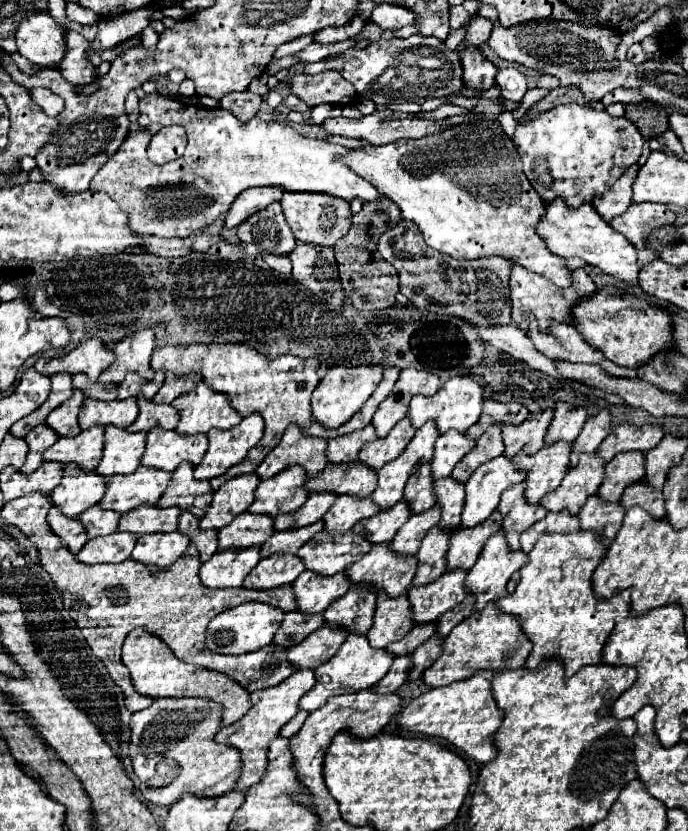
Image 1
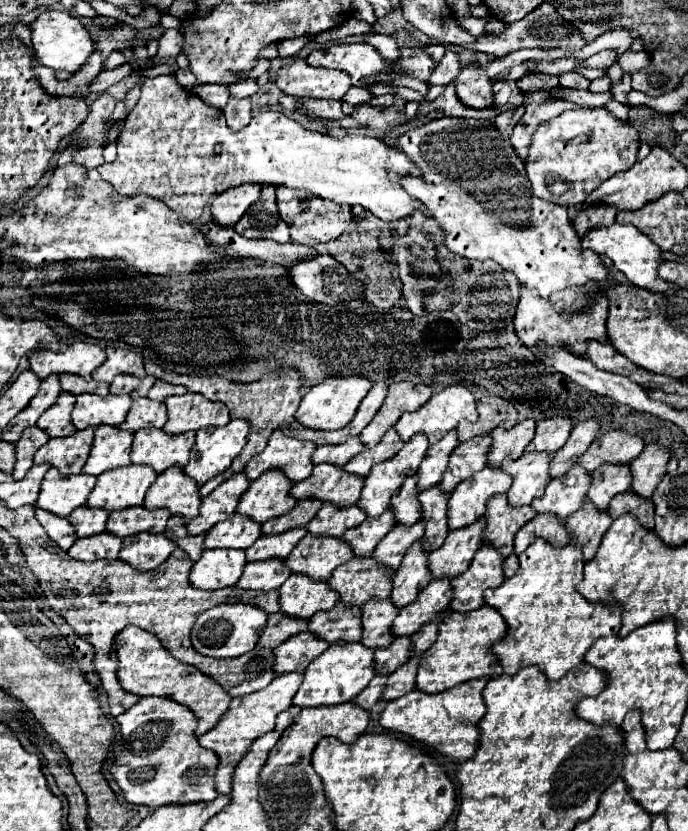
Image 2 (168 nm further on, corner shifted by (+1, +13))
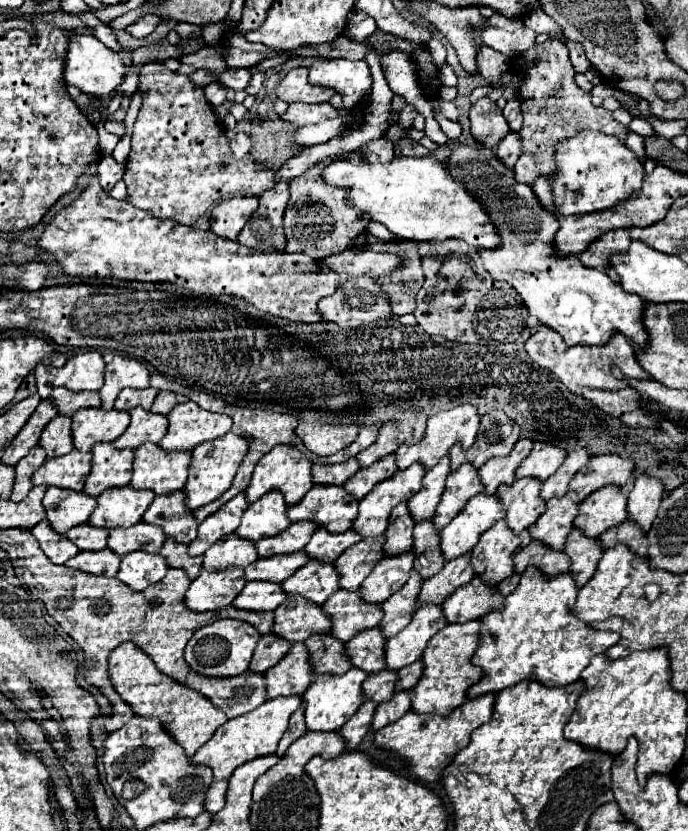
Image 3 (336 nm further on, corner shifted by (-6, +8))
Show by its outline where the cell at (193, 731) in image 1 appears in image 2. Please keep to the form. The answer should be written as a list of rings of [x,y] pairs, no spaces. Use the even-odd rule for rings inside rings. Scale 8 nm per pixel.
[[[143,698],[115,718],[121,728],[119,748],[109,772],[119,784],[125,802],[151,810],[167,804],[195,804],[217,798],[213,778],[217,756],[199,746],[195,738],[195,714],[167,698]]]

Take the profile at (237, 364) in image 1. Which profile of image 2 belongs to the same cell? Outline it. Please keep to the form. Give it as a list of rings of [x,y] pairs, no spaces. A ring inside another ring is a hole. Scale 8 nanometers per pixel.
[[[145,362],[145,370],[147,370],[147,374],[157,376],[157,378],[169,382],[169,384],[181,384],[181,386],[185,386],[189,392],[203,394],[203,396],[205,396],[207,400],[211,400],[211,402],[223,402],[223,404],[229,408],[231,418],[243,418],[243,420],[249,422],[249,442],[245,444],[245,448],[243,448],[241,454],[237,456],[237,460],[235,460],[237,464],[233,462],[223,474],[215,476],[215,480],[209,480],[207,484],[203,484],[203,488],[199,488],[199,496],[201,496],[201,498],[205,498],[205,496],[207,496],[211,490],[215,490],[221,482],[225,482],[225,478],[233,476],[235,472],[243,472],[243,466],[245,466],[255,454],[259,454],[259,452],[265,448],[265,444],[267,444],[267,440],[269,440],[269,436],[271,436],[273,430],[281,430],[283,434],[287,434],[287,436],[291,436],[291,438],[297,438],[297,440],[309,440],[309,442],[313,442],[315,446],[323,446],[323,444],[343,444],[349,436],[359,436],[359,434],[361,434],[361,430],[373,420],[373,416],[375,416],[377,410],[381,408],[381,404],[383,404],[383,400],[385,400],[385,394],[387,394],[387,384],[383,384],[383,382],[373,384],[371,390],[369,390],[369,394],[363,398],[363,402],[361,402],[361,406],[359,406],[355,418],[351,420],[351,424],[347,424],[347,428],[335,430],[335,432],[315,432],[315,430],[309,430],[309,428],[299,426],[297,420],[295,420],[295,412],[297,412],[297,408],[299,408],[299,400],[303,398],[303,392],[305,392],[305,386],[303,386],[305,382],[303,382],[303,378],[299,376],[299,372],[295,372],[295,370],[279,370],[279,374],[269,374],[269,376],[265,376],[263,380],[253,382],[253,384],[235,384],[235,382],[231,382],[231,380],[227,380],[227,378],[221,378],[221,376],[203,376],[203,378],[199,378],[199,376],[175,376],[175,374],[167,374],[167,370],[163,370],[161,366],[155,366],[153,362]]]

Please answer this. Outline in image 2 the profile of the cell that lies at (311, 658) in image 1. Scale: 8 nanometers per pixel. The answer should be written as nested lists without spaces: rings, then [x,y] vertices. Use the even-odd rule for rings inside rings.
[[[311,632],[291,636],[291,640],[285,640],[273,650],[275,654],[273,670],[277,676],[289,672],[305,672],[305,668],[327,648],[329,644],[323,644],[323,640],[315,640]]]

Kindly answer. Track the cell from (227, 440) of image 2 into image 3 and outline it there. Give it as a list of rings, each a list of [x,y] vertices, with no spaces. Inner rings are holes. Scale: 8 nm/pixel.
[[[226,433],[222,435],[220,439],[214,439],[214,441],[206,441],[198,447],[194,447],[192,451],[192,463],[190,463],[190,475],[188,475],[188,481],[186,481],[186,507],[190,511],[214,501],[216,497],[220,497],[230,485],[232,485],[232,479],[238,471],[238,465],[242,463],[244,455],[248,453],[248,445],[246,445],[246,437],[240,437],[236,433]]]

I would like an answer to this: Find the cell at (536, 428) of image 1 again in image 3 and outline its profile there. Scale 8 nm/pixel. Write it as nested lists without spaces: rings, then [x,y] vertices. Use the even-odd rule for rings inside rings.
[[[522,437],[506,457],[492,457],[490,461],[486,461],[486,465],[482,465],[478,471],[482,477],[482,483],[484,483],[484,491],[496,493],[500,483],[510,485],[514,481],[514,473],[516,473],[518,465],[528,457],[532,445],[534,445],[532,439]]]

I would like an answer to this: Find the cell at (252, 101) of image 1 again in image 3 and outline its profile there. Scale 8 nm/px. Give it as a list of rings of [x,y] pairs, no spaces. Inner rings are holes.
[[[236,133],[234,139],[230,141],[230,147],[232,147],[236,159],[242,159],[252,149],[252,137],[248,133]]]

